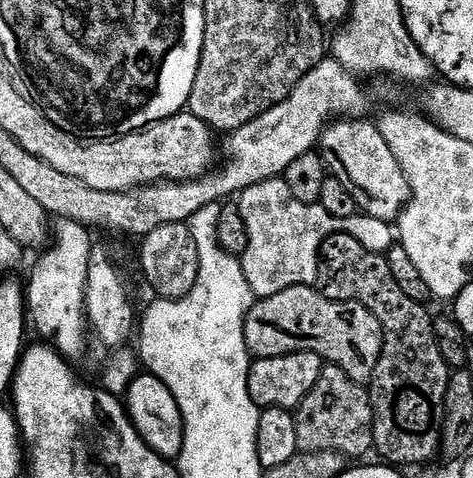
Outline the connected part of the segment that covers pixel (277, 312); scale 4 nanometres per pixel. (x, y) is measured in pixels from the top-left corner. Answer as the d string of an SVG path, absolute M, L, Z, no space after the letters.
M291 285L269 297L259 298L244 315L243 348L247 352L249 349L253 358L277 357L283 353L310 353L317 358L325 357L325 362L338 365L345 371L357 369L361 378L371 377L376 370L377 358L364 356L368 349L376 351L380 348L380 318L375 317L359 301L326 299L319 289L308 285Z

